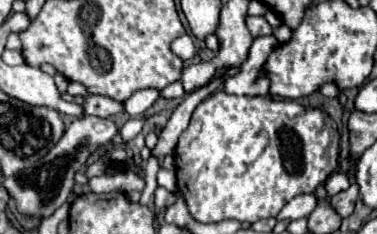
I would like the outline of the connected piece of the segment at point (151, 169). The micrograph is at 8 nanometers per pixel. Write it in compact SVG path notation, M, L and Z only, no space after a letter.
M150 156L147 162L144 162L146 186L144 191L142 191L142 199L140 199L140 203L144 203L144 205L148 205L152 201L152 197L154 197L154 191L158 187L156 177L159 168L158 159L154 156Z

